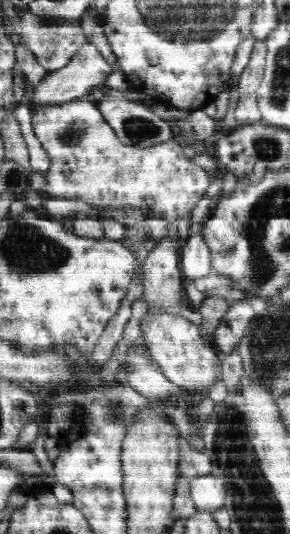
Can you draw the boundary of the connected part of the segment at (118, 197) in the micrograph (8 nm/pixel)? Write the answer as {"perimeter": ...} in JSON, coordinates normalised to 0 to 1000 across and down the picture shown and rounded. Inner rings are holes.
{"perimeter":[[[307,178],[207,197],[138,199],[128,210],[110,212],[107,232],[124,257],[141,266],[145,275],[155,279],[176,300],[176,311],[169,313],[166,320],[152,324],[159,354],[166,354],[159,365],[166,365],[166,371],[207,369],[207,373],[276,375],[314,382],[317,388],[338,388],[345,391],[424,393],[428,388],[462,388],[472,393],[486,393],[507,404],[507,408],[555,406],[559,410],[572,410],[593,427],[600,414],[614,414],[614,410],[628,410],[628,406],[641,406],[641,403],[659,399],[662,391],[669,391],[679,380],[697,371],[710,369],[731,331],[700,313],[690,313],[686,307],[662,305],[662,300],[634,288],[628,283],[628,266],[621,266],[614,260],[593,260],[559,268],[541,268],[538,272],[507,275],[503,279],[476,277],[472,273],[428,272],[403,258],[397,245],[355,221],[355,215],[334,202],[331,189]]]}

